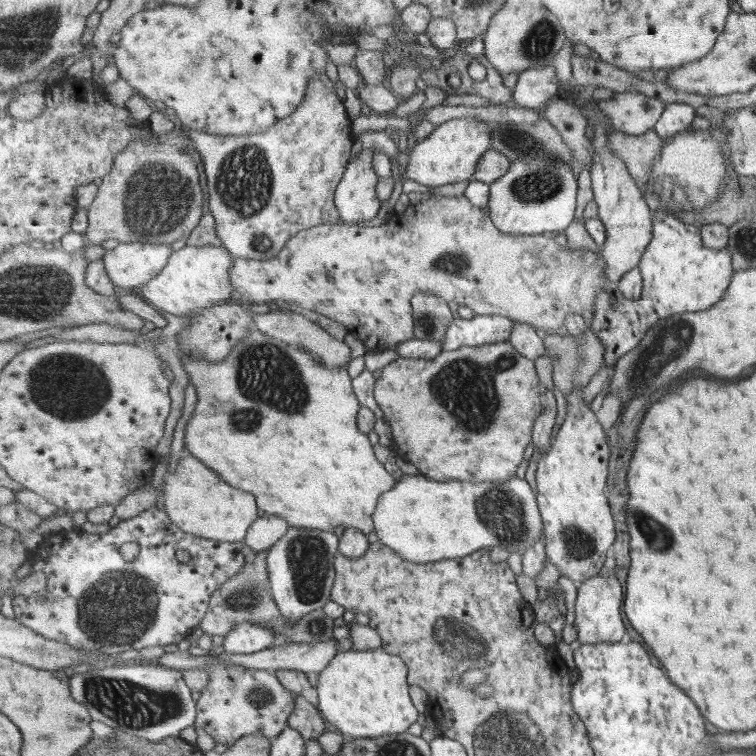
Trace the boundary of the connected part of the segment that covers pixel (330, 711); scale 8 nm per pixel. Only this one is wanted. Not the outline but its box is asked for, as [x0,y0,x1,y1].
[316,646,419,738]

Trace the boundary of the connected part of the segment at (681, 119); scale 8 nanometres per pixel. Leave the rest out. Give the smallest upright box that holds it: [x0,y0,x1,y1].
[655,103,695,141]

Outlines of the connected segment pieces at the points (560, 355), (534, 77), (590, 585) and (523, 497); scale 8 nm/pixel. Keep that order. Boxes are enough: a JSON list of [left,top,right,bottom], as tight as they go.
[[545,328,605,395],[512,63,560,108],[575,575,628,644],[373,474,544,564]]

